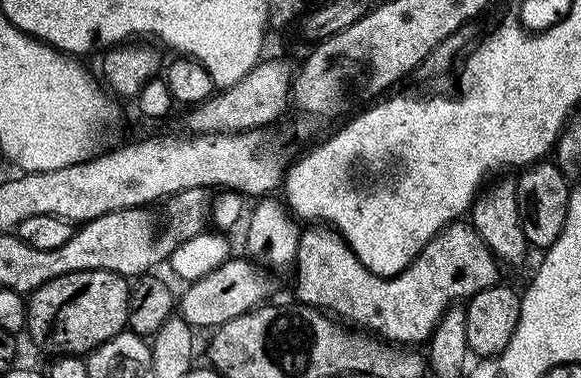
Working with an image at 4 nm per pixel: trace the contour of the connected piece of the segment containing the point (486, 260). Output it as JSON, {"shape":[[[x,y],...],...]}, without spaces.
{"shape":[[[314,223],[301,230],[297,265],[294,293],[301,304],[329,311],[338,319],[350,316],[355,326],[403,347],[418,347],[421,341],[422,344],[429,342],[438,322],[451,307],[500,281],[499,262],[470,223],[455,223],[441,229],[407,269],[387,278],[364,267],[337,229]]]}

